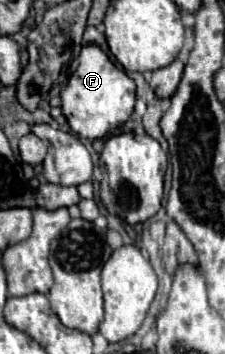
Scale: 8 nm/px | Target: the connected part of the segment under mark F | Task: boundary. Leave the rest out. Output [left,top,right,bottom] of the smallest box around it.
[60,45,136,139]

